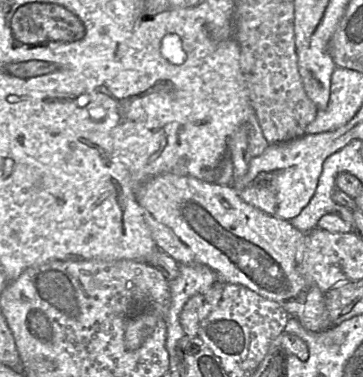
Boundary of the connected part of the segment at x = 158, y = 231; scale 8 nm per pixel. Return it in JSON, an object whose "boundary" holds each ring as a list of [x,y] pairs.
{"boundary":[[[165,173],[138,187],[137,201],[144,212],[158,249],[178,264],[203,264],[214,270],[223,284],[242,285],[261,297],[278,303],[303,328],[320,333],[331,328],[324,293],[301,275],[297,262],[307,233],[297,230],[289,221],[268,215],[244,202],[233,185],[210,183],[189,176]]]}

